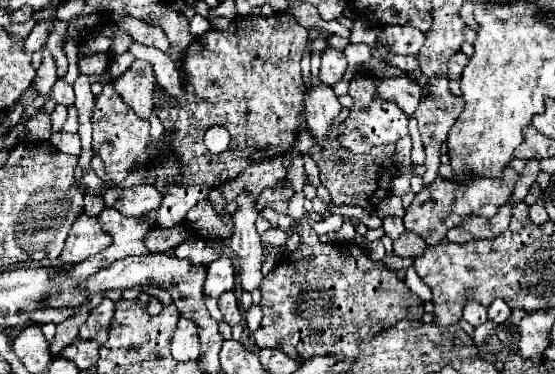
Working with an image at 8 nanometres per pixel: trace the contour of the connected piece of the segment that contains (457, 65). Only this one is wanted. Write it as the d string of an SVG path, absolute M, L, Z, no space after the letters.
M461 51L455 53L453 57L449 57L449 71L447 71L447 75L449 75L449 89L451 89L453 95L461 95L459 79L461 79L461 73L463 73L467 63L469 63L469 59Z

